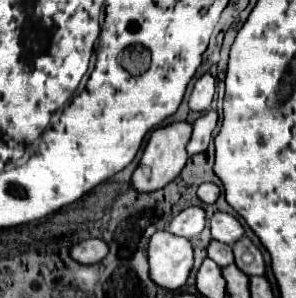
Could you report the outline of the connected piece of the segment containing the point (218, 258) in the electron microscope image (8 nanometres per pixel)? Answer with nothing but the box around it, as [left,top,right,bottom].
[208,241,234,267]

